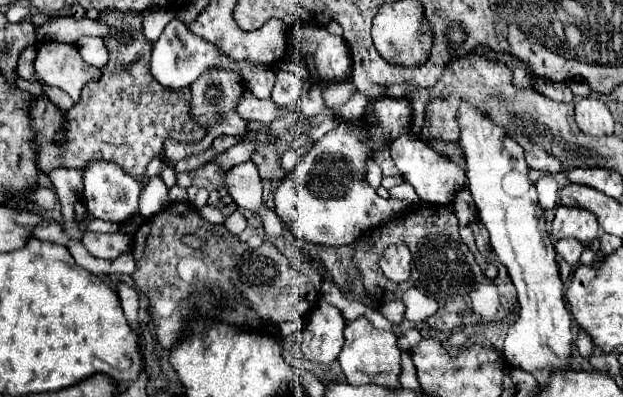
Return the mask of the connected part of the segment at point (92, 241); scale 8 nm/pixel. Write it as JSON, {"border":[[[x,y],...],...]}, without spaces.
{"border":[[[85,231],[81,242],[86,249],[99,259],[115,259],[121,253],[130,252],[133,239],[131,236],[121,232],[117,233],[95,233]]]}

